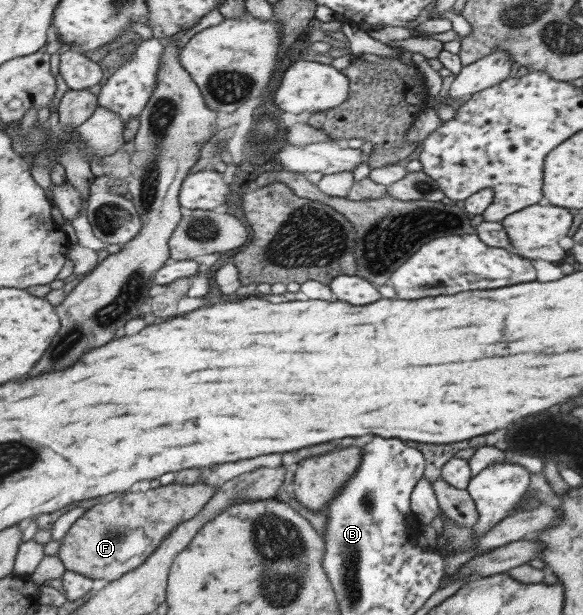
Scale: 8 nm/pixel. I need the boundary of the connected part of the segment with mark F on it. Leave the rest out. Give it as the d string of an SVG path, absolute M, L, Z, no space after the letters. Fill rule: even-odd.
M197 480L193 485L163 485L149 489L145 493L127 493L116 497L108 497L103 503L90 507L75 522L71 524L57 550L57 557L61 560L65 570L69 570L89 579L105 579L108 582L119 579L124 573L141 565L168 533L184 521L191 519L201 511L213 496L214 489L205 482Z

